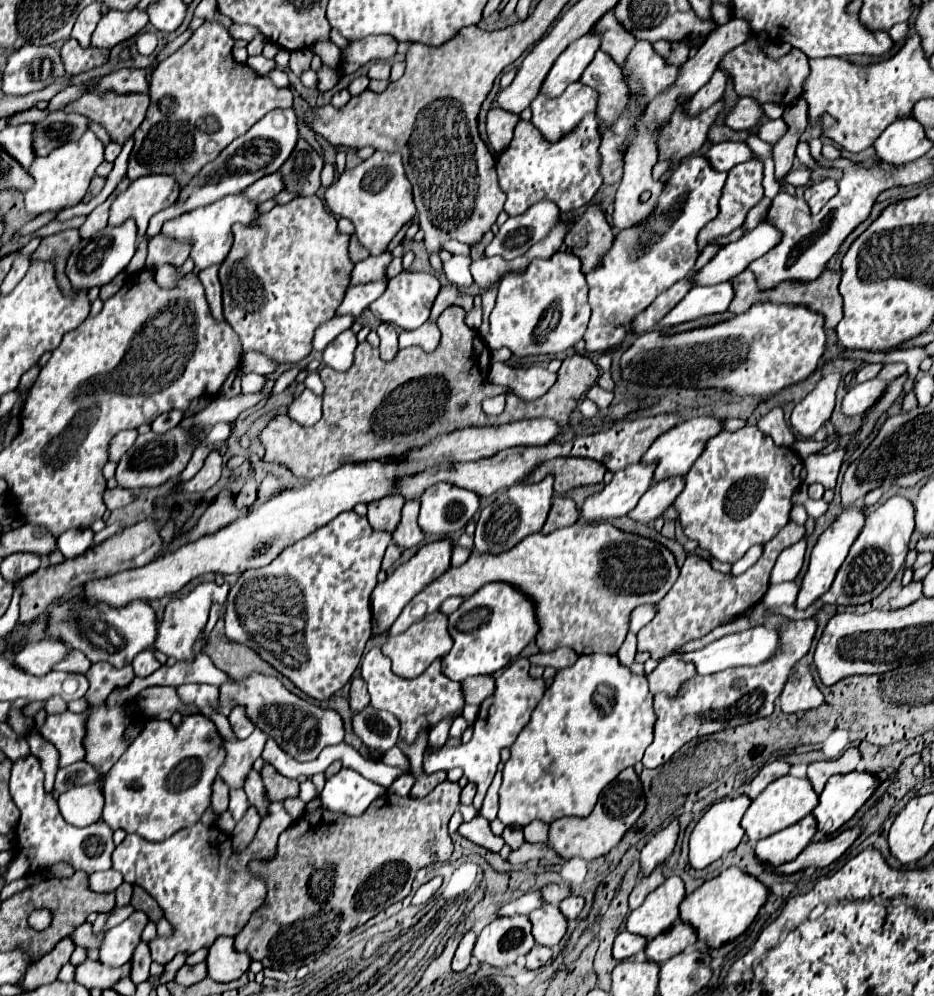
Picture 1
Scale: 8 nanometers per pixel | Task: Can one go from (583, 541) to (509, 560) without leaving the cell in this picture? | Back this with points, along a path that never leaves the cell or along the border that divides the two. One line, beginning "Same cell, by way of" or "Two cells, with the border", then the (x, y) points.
Same cell, by way of (552, 553)

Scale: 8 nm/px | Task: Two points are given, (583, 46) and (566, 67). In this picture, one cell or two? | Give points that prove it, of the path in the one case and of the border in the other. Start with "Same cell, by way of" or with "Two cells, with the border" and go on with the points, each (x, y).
Same cell, by way of (571, 54)

